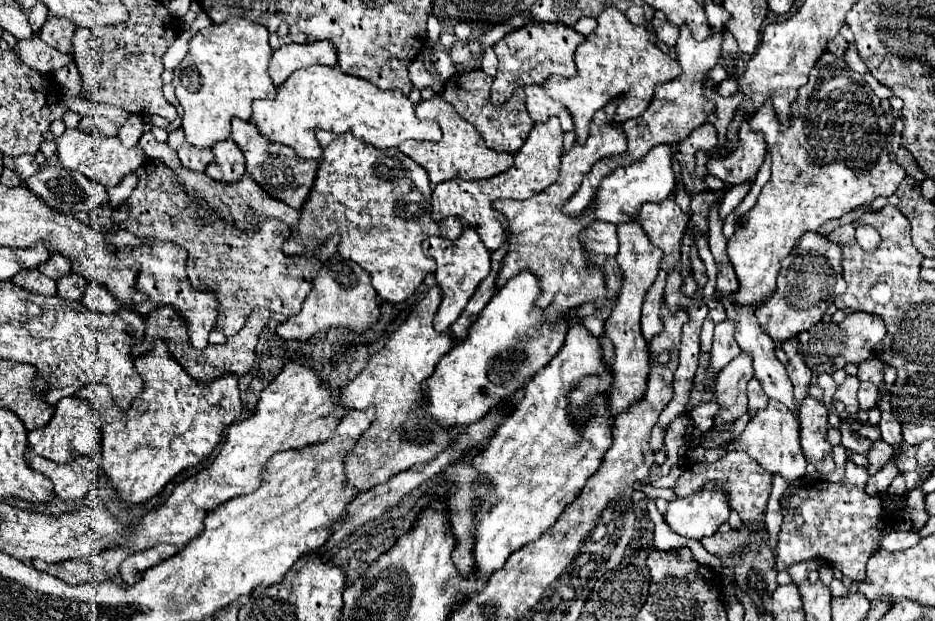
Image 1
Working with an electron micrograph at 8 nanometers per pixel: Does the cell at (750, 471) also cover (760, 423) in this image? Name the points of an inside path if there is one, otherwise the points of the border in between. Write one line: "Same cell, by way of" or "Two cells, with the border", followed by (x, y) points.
Two cells, with the border (712, 463), (721, 459), (730, 451), (739, 451), (747, 453), (762, 467), (765, 467), (766, 471), (773, 474)

